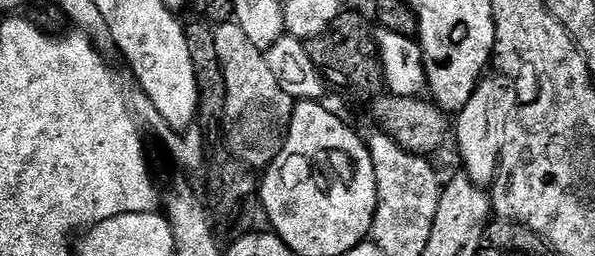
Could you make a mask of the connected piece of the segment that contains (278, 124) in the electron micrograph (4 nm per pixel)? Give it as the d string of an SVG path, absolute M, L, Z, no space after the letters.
M220 24L214 33L217 59L221 61L221 70L225 74L225 110L221 123L227 135L226 151L252 169L266 169L277 154L281 154L296 101L281 90L281 82L277 82L273 70L269 70L264 49L253 46L253 41L239 24Z

